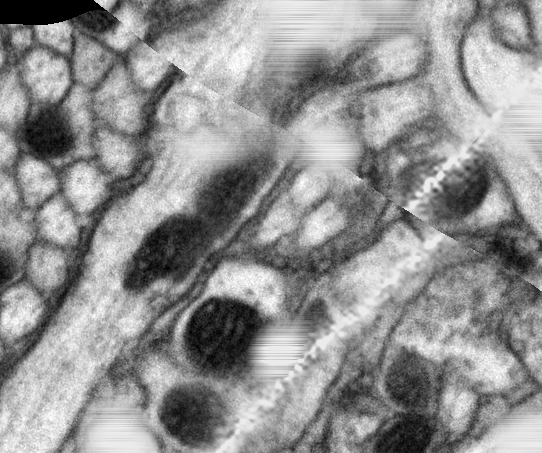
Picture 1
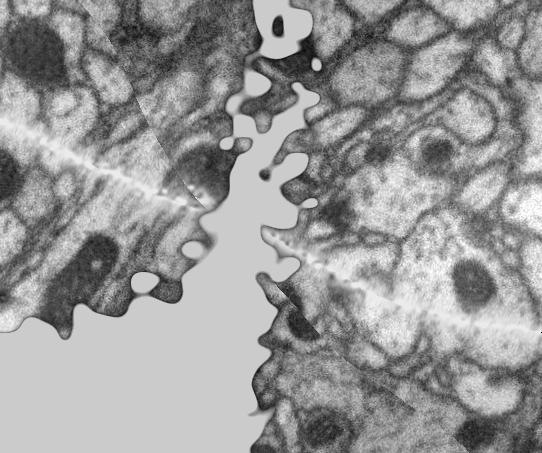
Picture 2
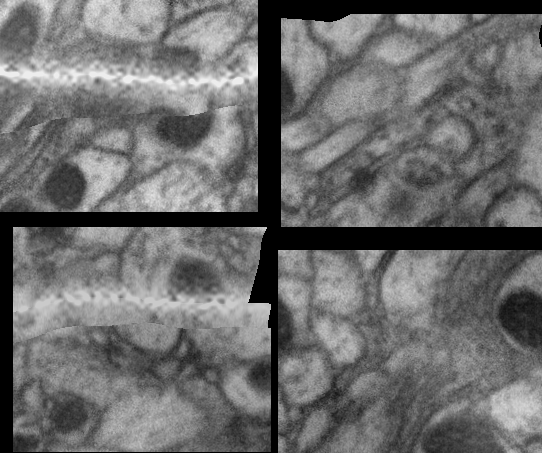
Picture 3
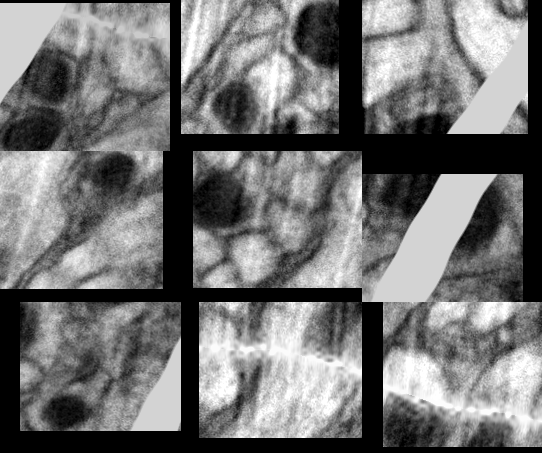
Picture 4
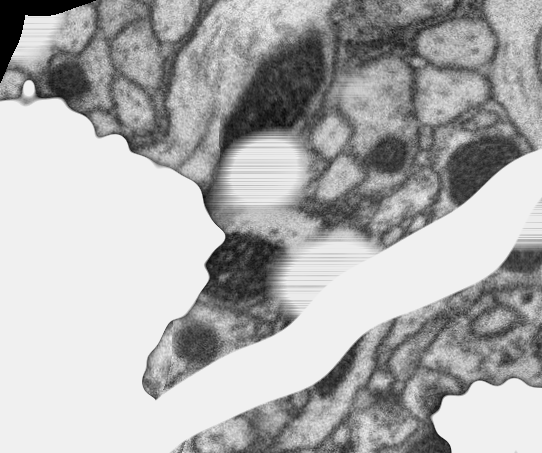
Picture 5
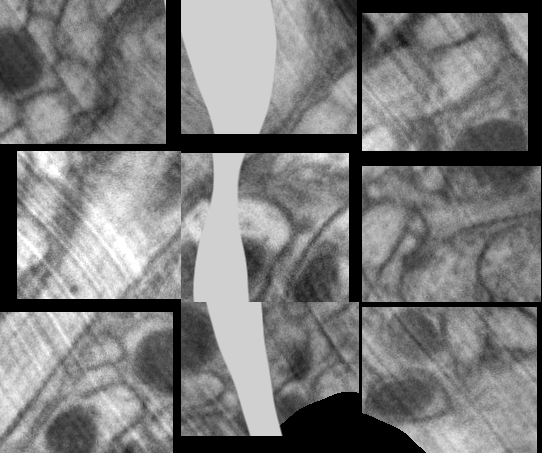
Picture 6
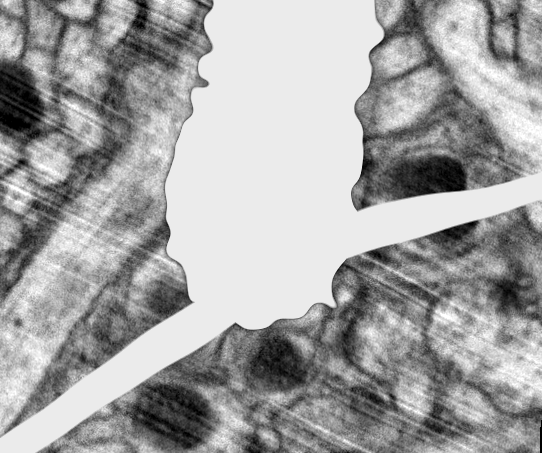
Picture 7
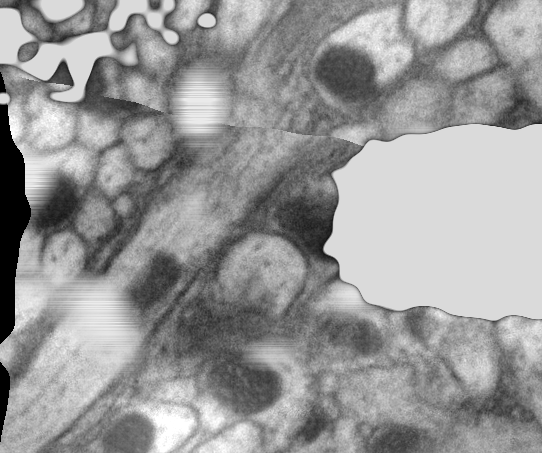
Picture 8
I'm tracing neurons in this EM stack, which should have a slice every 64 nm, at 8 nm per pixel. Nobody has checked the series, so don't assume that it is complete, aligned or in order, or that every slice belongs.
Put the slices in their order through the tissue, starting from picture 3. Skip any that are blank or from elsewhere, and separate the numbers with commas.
3, 2, 8, 7, 6, 4, 1, 5

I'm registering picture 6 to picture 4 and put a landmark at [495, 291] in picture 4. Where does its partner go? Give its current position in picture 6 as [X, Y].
[526, 235]

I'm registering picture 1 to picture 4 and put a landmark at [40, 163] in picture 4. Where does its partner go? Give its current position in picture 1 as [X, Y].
[233, 56]

